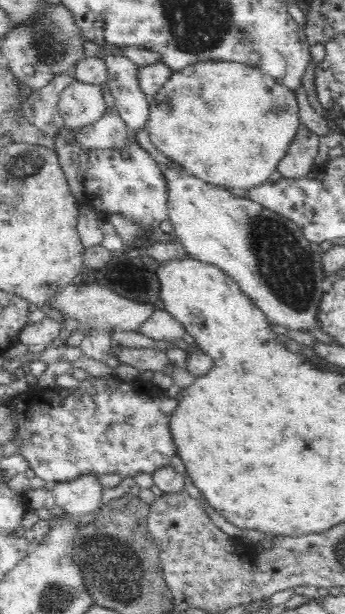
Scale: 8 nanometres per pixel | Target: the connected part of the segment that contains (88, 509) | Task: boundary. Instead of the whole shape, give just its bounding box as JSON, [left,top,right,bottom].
[55,475,102,516]

